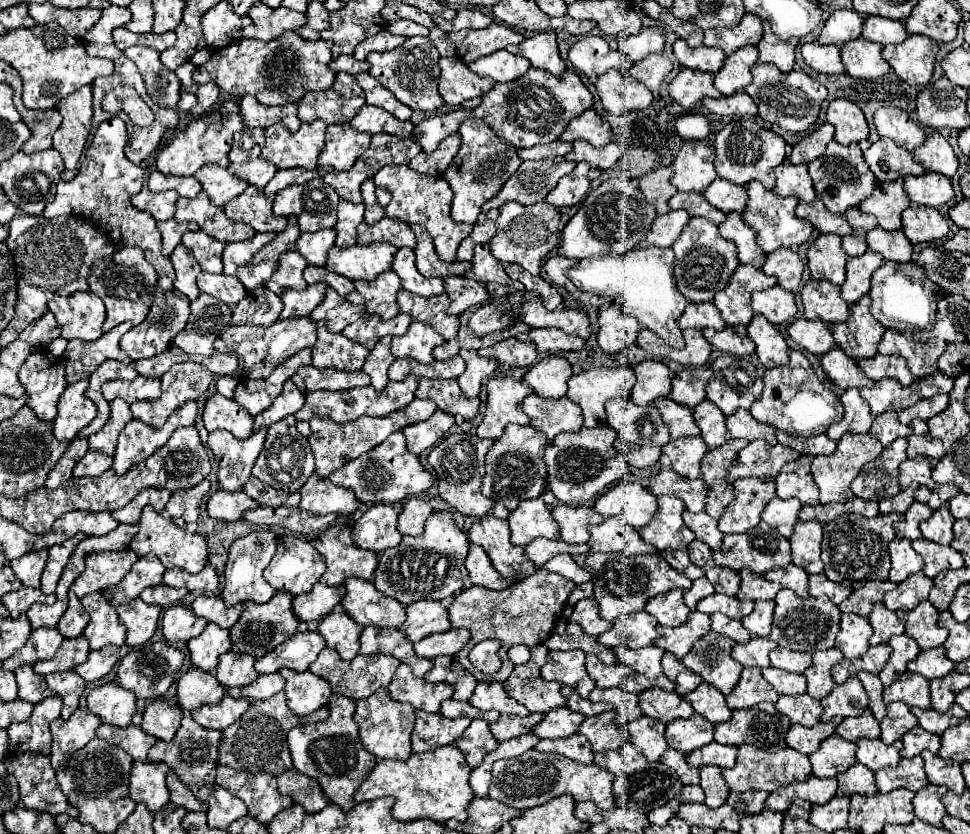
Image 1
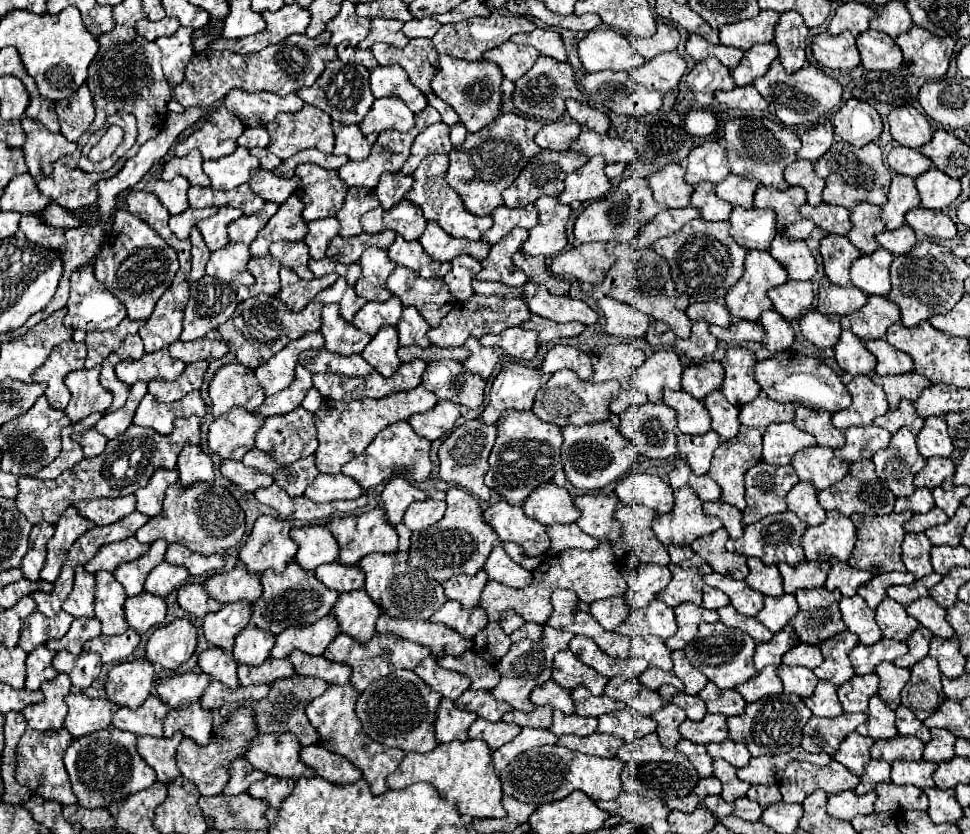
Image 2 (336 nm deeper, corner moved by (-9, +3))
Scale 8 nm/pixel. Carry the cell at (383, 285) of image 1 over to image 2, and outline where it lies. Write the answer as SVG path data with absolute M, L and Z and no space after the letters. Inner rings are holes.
M368 247L364 255L360 257L360 267L362 267L362 277L354 285L354 291L372 301L386 301L392 297L392 293L386 289L386 279L394 271L396 263L388 259L388 253L380 247Z

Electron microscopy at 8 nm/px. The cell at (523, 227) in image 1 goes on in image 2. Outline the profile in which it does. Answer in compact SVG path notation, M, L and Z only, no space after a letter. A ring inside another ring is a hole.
M540 197L534 201L538 209L538 225L534 225L528 233L522 251L526 255L542 255L556 257L566 247L566 223L570 215L570 207L558 203L554 197Z

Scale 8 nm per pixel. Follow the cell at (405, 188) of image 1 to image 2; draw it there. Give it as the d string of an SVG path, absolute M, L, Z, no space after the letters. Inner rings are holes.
M428 155L418 169L414 171L414 185L412 189L406 193L406 199L412 201L414 205L418 205L424 211L424 217L428 221L436 221L448 235L452 237L462 237L468 241L480 241L482 233L486 233L492 227L492 217L478 217L472 215L464 209L462 199L456 195L456 191L452 191L452 187L448 187L448 183L444 183L444 171L448 167L448 155Z

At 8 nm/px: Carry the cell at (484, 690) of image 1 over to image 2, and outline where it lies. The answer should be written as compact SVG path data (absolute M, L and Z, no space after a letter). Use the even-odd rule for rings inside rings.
M544 625L544 639L540 643L532 643L530 639L524 639L524 641L518 641L510 647L508 655L496 665L496 669L500 671L500 683L490 691L494 699L498 701L506 701L508 705L512 705L514 709L518 711L524 711L524 713L530 713L534 709L534 705L530 703L528 695L534 687L542 685L544 681L550 679L550 667L552 667L552 657L562 651L562 649L568 649L568 643L574 635L570 635L568 631L562 631L562 629L552 629L548 625Z

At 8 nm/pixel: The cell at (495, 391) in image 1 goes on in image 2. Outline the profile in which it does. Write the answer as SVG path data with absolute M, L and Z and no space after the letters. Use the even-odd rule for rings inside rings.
M504 363L492 383L490 401L482 411L482 421L486 425L494 425L506 409L532 409L534 395L548 379L550 375L538 369L530 369L520 363Z

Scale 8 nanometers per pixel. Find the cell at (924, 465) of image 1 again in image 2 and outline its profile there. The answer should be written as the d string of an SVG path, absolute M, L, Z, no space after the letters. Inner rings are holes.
M932 457L928 459L926 467L914 477L914 487L934 489L940 487L940 483L952 475L954 475L954 463L948 457Z

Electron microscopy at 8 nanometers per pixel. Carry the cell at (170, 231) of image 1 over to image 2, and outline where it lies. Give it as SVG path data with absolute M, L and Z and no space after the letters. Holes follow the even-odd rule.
M206 207L206 209L186 209L180 215L170 217L170 229L178 239L188 239L190 229L200 221L210 215L214 215L218 209L216 207Z

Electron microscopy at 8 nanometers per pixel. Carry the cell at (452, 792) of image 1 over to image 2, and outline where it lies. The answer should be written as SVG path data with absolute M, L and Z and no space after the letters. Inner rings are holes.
M450 741L438 745L428 753L406 753L398 769L386 779L388 789L404 789L412 783L426 781L430 783L440 797L454 801L460 815L470 817L504 817L504 807L500 803L502 789L500 779L494 771L494 763L490 757L490 749L484 741Z

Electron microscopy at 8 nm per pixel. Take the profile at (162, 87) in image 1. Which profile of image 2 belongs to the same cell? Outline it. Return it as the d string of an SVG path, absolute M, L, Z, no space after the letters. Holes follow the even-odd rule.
M180 27L172 37L158 37L154 43L162 51L162 69L170 87L176 87L184 79L184 69L194 55L192 29Z

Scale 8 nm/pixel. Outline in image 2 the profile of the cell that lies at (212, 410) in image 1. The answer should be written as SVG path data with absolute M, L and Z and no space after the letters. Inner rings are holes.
M240 363L220 367L210 383L208 395L214 417L220 417L234 407L244 407L254 413L266 399L262 387L256 383L254 371L242 367Z

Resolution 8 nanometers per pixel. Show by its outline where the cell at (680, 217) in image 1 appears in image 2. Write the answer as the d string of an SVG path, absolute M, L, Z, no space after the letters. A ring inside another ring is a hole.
M688 205L684 209L666 209L654 219L654 223L648 223L648 227L644 227L644 231L640 231L638 247L648 249L656 239L678 233L682 229L682 225L686 225L688 221L698 219L698 217L700 217L700 211L696 211L696 207L692 207L692 205Z

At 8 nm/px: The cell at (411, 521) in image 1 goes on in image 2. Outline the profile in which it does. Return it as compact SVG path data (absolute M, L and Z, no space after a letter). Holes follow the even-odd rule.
M424 499L424 501L414 501L406 515L404 515L404 525L410 531L420 531L426 529L434 523L438 523L444 517L446 503L444 501L434 501L434 499Z

